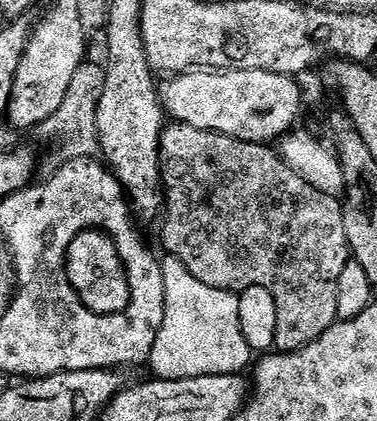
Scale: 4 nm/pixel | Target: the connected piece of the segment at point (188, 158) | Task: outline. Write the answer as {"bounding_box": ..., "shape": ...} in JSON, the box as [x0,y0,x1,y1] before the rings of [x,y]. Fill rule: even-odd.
{"bounding_box":[161,122,351,352],"shape":[[[176,122],[170,123],[168,127],[162,131],[161,134],[161,183],[163,185],[163,221],[165,225],[161,228],[161,240],[165,243],[165,252],[170,256],[176,256],[177,259],[182,260],[187,266],[187,270],[191,270],[191,274],[195,274],[195,278],[199,278],[199,282],[203,282],[207,286],[215,286],[219,290],[227,290],[234,294],[240,294],[248,290],[251,286],[263,286],[269,288],[271,294],[275,298],[275,306],[279,310],[279,322],[277,323],[277,342],[275,345],[276,351],[279,352],[294,352],[299,350],[303,346],[307,346],[311,342],[315,342],[315,338],[319,338],[323,333],[329,329],[332,324],[337,323],[337,303],[339,302],[339,274],[343,274],[345,267],[349,265],[351,259],[351,253],[349,250],[349,243],[347,242],[347,230],[343,226],[343,214],[345,213],[342,201],[338,198],[330,196],[330,194],[323,194],[322,191],[317,190],[311,186],[310,182],[307,182],[301,177],[300,172],[297,171],[293,165],[289,164],[281,156],[280,151],[276,147],[267,144],[252,144],[251,142],[243,142],[242,140],[236,140],[230,136],[224,136],[218,132],[208,132],[207,130],[199,130],[195,126],[190,124],[179,124]]]}

